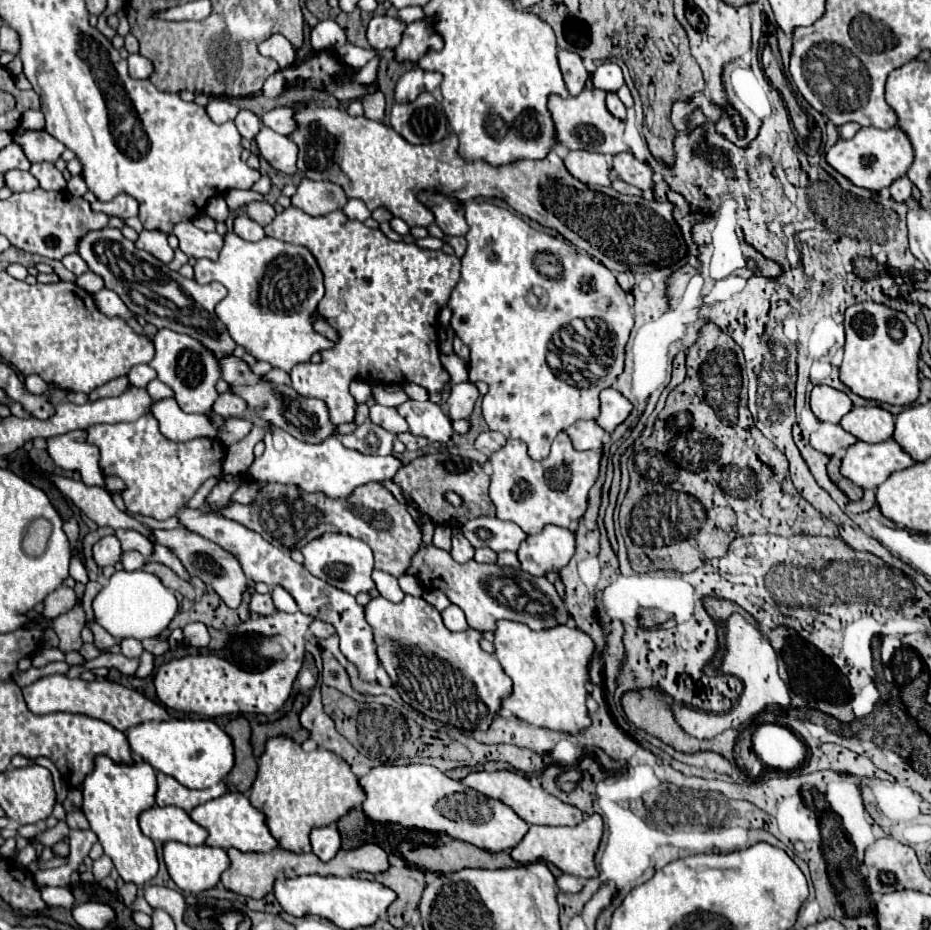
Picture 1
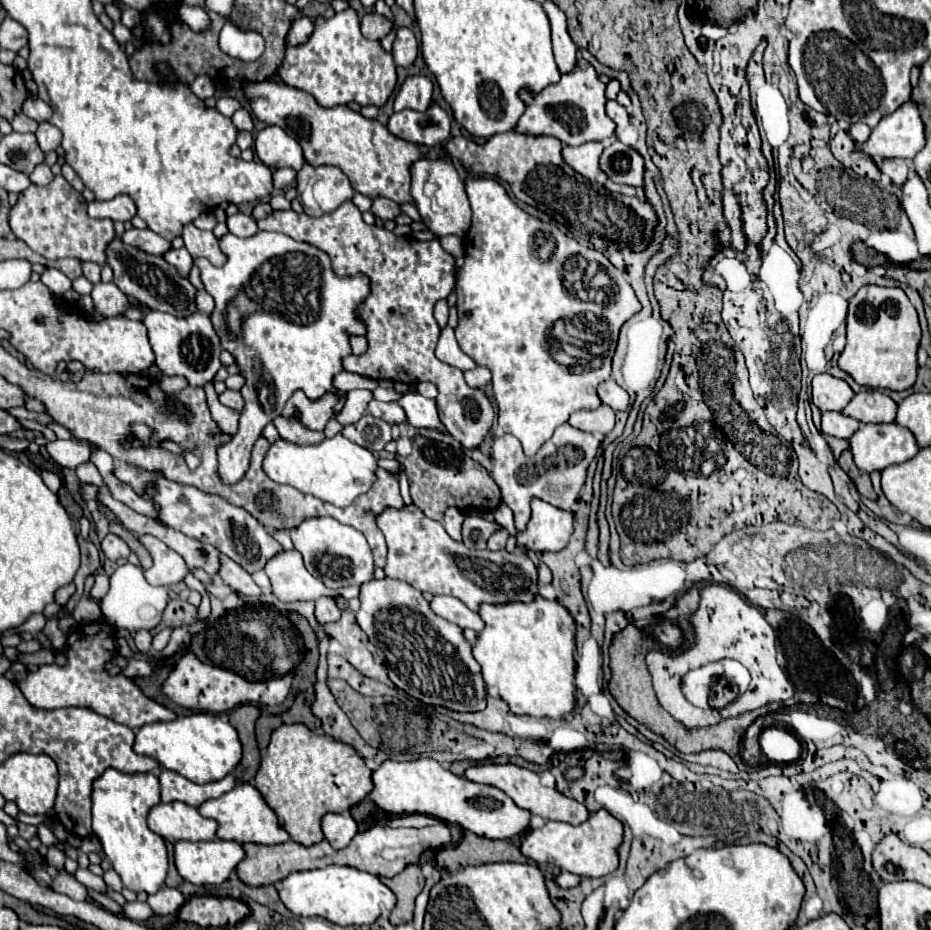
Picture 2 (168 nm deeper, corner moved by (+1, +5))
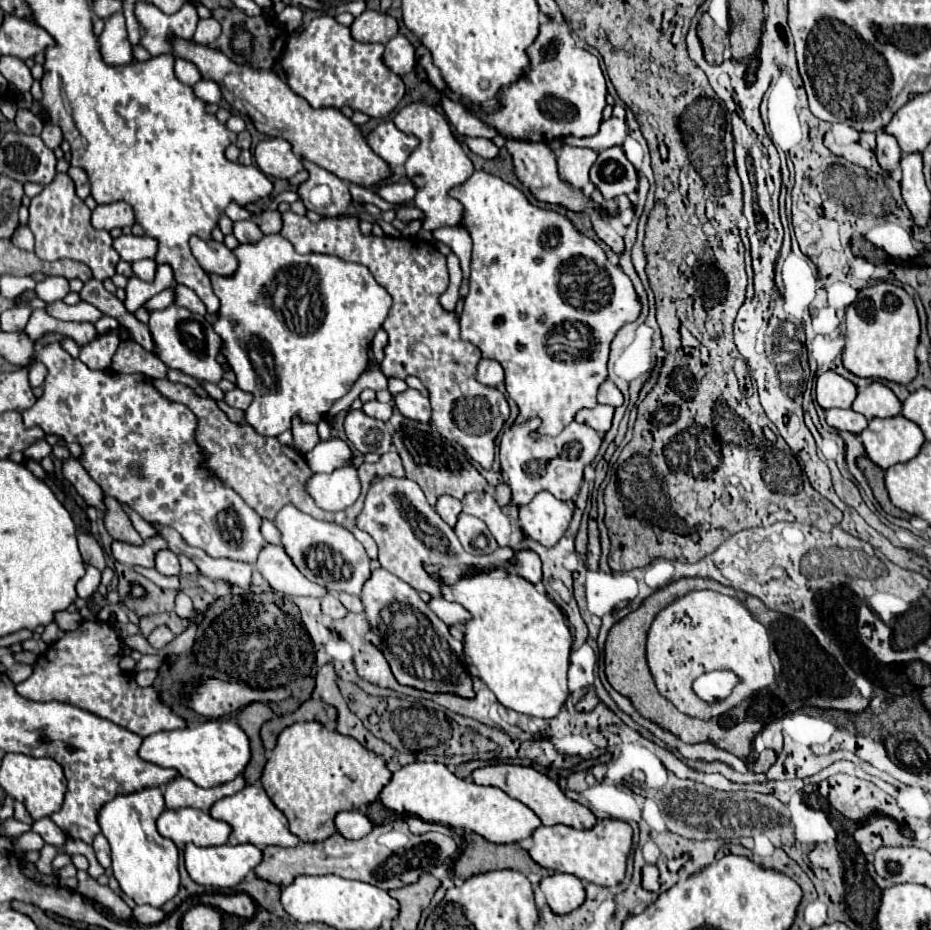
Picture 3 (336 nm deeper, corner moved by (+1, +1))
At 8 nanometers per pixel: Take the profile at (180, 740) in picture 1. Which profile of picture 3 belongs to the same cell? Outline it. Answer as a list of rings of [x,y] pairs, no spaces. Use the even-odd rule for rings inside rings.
[[[236,715],[210,719],[198,724],[187,724],[182,730],[156,732],[144,738],[140,746],[140,758],[164,768],[174,768],[180,776],[192,780],[200,788],[220,786],[236,778],[250,760],[250,742],[246,732],[238,726]]]

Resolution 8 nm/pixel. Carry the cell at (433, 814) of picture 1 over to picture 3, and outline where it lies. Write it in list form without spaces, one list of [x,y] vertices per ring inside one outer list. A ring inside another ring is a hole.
[[[414,762],[408,764],[404,768],[400,768],[398,772],[394,772],[390,784],[382,790],[380,800],[386,808],[398,812],[398,814],[414,814],[420,816],[426,822],[438,822],[450,828],[460,828],[460,830],[470,830],[474,834],[480,834],[482,838],[494,842],[494,844],[512,844],[512,842],[520,842],[524,838],[530,838],[534,834],[534,830],[538,826],[542,826],[540,818],[536,816],[534,810],[530,810],[526,804],[522,804],[520,800],[510,798],[506,792],[502,792],[496,786],[478,786],[474,784],[472,777],[460,779],[454,776],[444,764],[438,762]]]

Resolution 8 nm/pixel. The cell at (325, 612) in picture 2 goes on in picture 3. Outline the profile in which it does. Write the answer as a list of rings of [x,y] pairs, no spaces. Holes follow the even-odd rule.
[[[326,594],[322,598],[322,612],[326,616],[330,616],[330,618],[336,618],[336,620],[338,618],[344,618],[348,614],[348,610],[342,606],[342,602],[334,594]]]

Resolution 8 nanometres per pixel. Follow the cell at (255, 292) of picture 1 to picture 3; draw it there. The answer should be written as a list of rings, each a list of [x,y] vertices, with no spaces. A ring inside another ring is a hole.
[[[278,234],[264,236],[258,244],[240,244],[234,254],[240,262],[236,274],[232,278],[212,274],[210,280],[222,304],[214,324],[216,334],[222,338],[220,350],[236,374],[238,388],[254,394],[244,424],[254,426],[254,430],[264,436],[278,436],[290,430],[294,416],[302,422],[316,424],[338,398],[350,392],[352,384],[366,370],[372,338],[376,330],[382,328],[392,298],[366,266],[328,254],[298,254],[294,246]]]

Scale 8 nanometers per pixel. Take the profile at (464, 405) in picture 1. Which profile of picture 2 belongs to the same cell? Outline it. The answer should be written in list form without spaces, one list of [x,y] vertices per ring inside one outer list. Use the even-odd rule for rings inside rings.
[[[476,366],[474,370],[468,370],[468,372],[464,372],[464,380],[466,380],[466,384],[470,386],[470,388],[478,388],[478,390],[482,390],[488,382],[490,382],[490,370],[488,368],[482,368],[482,366]]]

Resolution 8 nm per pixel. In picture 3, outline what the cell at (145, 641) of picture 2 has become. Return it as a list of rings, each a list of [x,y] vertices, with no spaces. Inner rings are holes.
[[[158,626],[150,636],[148,636],[148,642],[154,646],[154,648],[162,648],[162,646],[166,646],[168,642],[172,642],[174,640],[174,634],[172,634],[172,630],[168,628],[168,626]]]

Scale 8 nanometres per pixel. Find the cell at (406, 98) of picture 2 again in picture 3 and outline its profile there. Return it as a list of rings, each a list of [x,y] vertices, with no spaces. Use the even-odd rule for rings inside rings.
[[[414,102],[396,114],[394,124],[398,130],[402,130],[406,134],[414,134],[420,140],[418,148],[410,154],[404,168],[406,168],[408,178],[418,186],[414,204],[426,214],[422,228],[436,230],[440,226],[454,226],[456,222],[460,222],[460,214],[464,210],[462,210],[460,202],[456,202],[454,198],[448,196],[448,192],[450,192],[450,188],[466,182],[474,174],[474,166],[472,166],[470,158],[466,156],[466,152],[462,150],[460,142],[454,138],[454,132],[450,128],[446,116],[438,114],[432,106]]]

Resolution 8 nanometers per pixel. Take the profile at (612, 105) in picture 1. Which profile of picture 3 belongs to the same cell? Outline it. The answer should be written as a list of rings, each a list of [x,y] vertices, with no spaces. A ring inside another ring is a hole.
[[[612,116],[610,120],[604,120],[600,124],[598,134],[588,136],[588,138],[570,138],[570,144],[574,144],[574,146],[586,146],[586,148],[592,148],[592,150],[600,152],[604,148],[622,146],[624,140],[626,140],[626,136],[628,136],[626,122]]]

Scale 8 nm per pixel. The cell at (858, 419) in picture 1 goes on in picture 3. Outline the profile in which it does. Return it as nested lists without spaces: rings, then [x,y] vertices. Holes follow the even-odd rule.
[[[872,382],[864,390],[858,392],[852,410],[864,414],[868,420],[872,418],[892,418],[902,410],[902,402],[896,394],[880,382]]]

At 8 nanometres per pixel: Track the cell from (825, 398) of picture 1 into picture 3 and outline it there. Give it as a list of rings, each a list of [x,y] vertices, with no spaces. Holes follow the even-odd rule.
[[[832,370],[818,376],[816,400],[824,410],[850,408],[854,398],[856,398],[856,386],[850,380],[842,378]]]

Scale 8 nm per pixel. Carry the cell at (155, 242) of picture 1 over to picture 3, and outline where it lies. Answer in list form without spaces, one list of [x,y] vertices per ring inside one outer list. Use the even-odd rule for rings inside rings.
[[[120,236],[112,242],[112,248],[120,254],[120,258],[124,262],[138,262],[144,258],[154,258],[156,256],[156,240],[148,238],[148,236]]]

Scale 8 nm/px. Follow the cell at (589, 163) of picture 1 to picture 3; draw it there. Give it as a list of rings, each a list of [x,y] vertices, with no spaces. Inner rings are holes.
[[[564,144],[558,152],[558,172],[564,182],[568,182],[574,188],[582,188],[588,184],[588,172],[592,164],[596,162],[598,152],[578,146]]]

